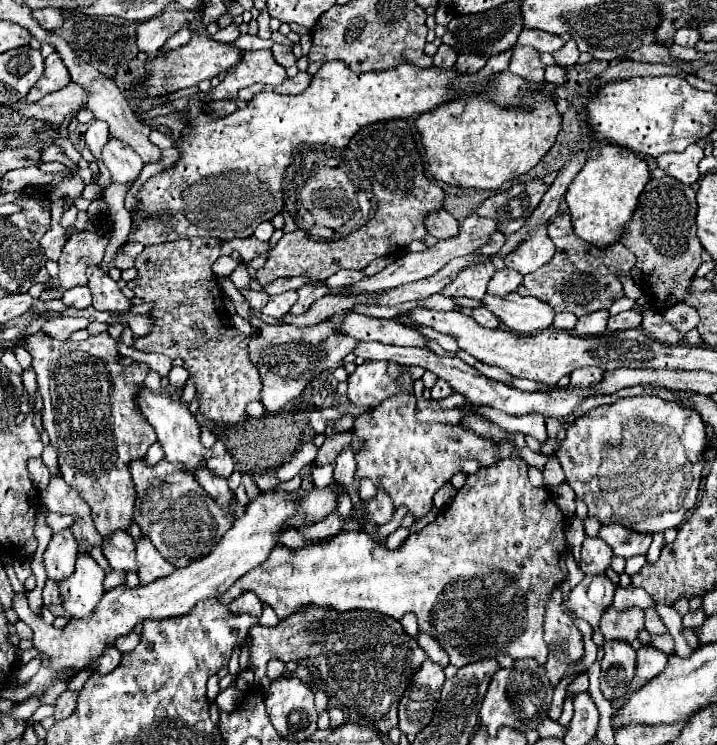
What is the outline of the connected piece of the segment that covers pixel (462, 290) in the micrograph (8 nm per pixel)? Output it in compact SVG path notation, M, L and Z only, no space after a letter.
M491 261L475 263L459 271L453 283L449 283L443 289L443 295L447 297L469 297L469 299L481 299L487 291L487 283L491 281L491 275L495 273L495 265Z

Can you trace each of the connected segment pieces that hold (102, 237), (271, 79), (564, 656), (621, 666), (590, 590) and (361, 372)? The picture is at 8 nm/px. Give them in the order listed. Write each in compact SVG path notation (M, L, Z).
M83 231L73 233L59 257L59 285L71 289L75 285L85 285L87 265L99 265L103 259L110 235L103 231Z
M271 49L263 51L243 51L243 61L235 65L235 69L229 69L225 79L207 93L203 103L211 99L227 99L231 95L237 95L239 89L249 87L253 83L267 83L267 85L279 85L285 79L285 69L275 63Z
M555 587L551 591L551 599L545 609L545 621L543 621L545 629L543 637L549 647L545 669L553 687L563 679L569 665L583 657L583 635L575 627L573 619L561 609L561 601L563 593L559 587Z
M605 641L605 657L601 661L601 693L605 699L623 697L625 687L635 675L635 651L631 645L623 645L623 641Z
M605 573L587 575L565 597L565 609L571 611L577 619L589 621L591 627L599 627L601 615L613 603L615 589L617 585L613 585Z
M365 361L349 375L347 397L355 405L375 407L385 397L399 393L399 381L387 373L387 361Z

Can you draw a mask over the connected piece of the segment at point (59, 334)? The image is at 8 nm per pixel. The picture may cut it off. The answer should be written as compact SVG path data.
M55 317L41 327L41 333L65 341L71 333L85 329L87 325L89 325L89 321L83 319L83 317Z

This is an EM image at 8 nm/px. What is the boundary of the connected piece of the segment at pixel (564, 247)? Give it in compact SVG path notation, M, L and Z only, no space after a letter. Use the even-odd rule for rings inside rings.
M569 213L551 219L549 237L555 243L555 255L547 265L523 277L517 289L519 295L533 295L539 301L551 305L555 313L567 311L577 317L599 309L609 309L613 301L623 297L621 281L617 279L617 275L629 275L631 267L635 267L635 255L627 247L623 247L621 243L613 243L607 249L599 249L583 241L575 235Z

